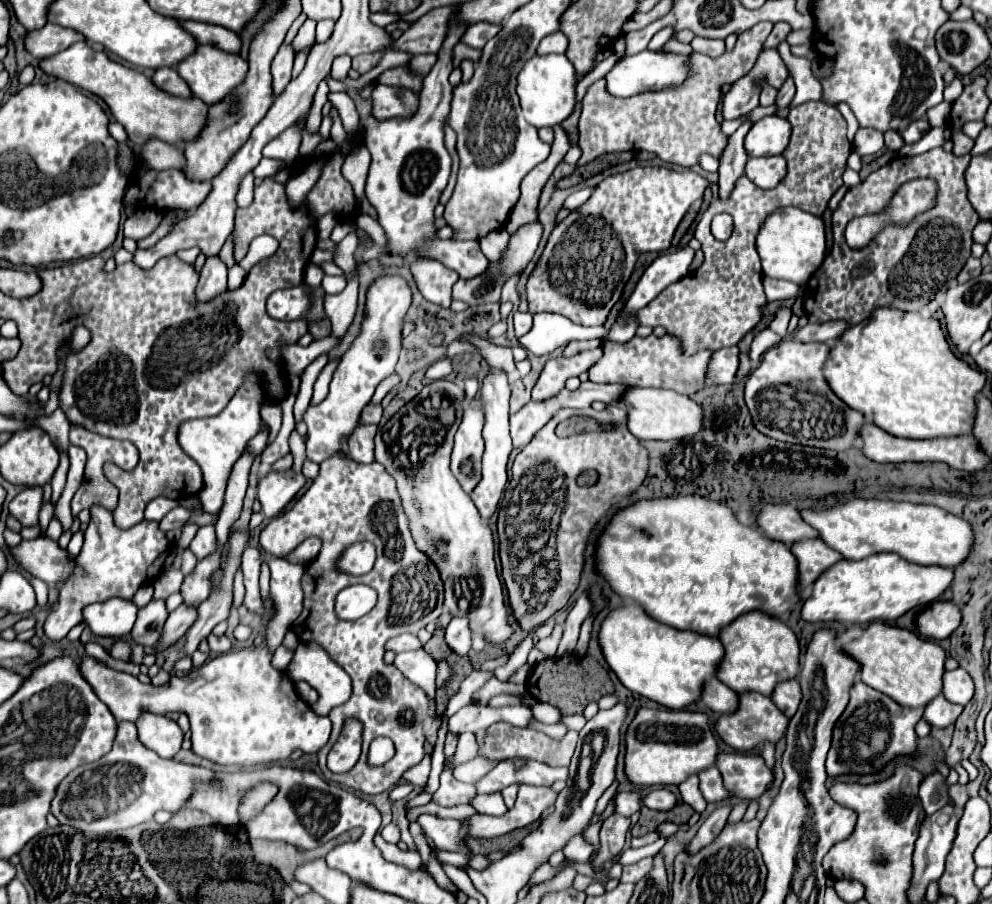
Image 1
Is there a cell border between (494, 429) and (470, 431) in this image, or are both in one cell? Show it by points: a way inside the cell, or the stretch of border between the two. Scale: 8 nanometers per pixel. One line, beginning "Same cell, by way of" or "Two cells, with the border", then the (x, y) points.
Two cells, with the border (471, 495), (471, 492), (477, 487), (482, 478), (482, 457), (484, 454), (482, 431), (485, 417), (480, 407)

